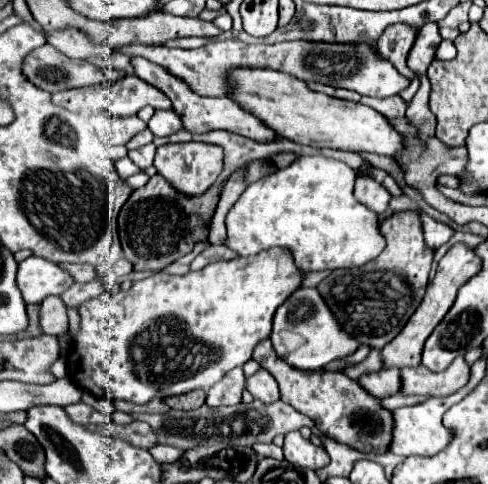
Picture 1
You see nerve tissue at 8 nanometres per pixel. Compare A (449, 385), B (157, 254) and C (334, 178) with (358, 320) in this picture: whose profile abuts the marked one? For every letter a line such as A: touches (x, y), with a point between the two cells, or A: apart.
A: apart
B: apart
C: touches (371, 259)

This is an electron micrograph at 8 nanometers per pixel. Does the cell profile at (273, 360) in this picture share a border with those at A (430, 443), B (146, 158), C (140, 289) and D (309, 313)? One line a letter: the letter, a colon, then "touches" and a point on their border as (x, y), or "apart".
A: touches (392, 431)
B: apart
C: touches (256, 345)
D: touches (289, 363)

